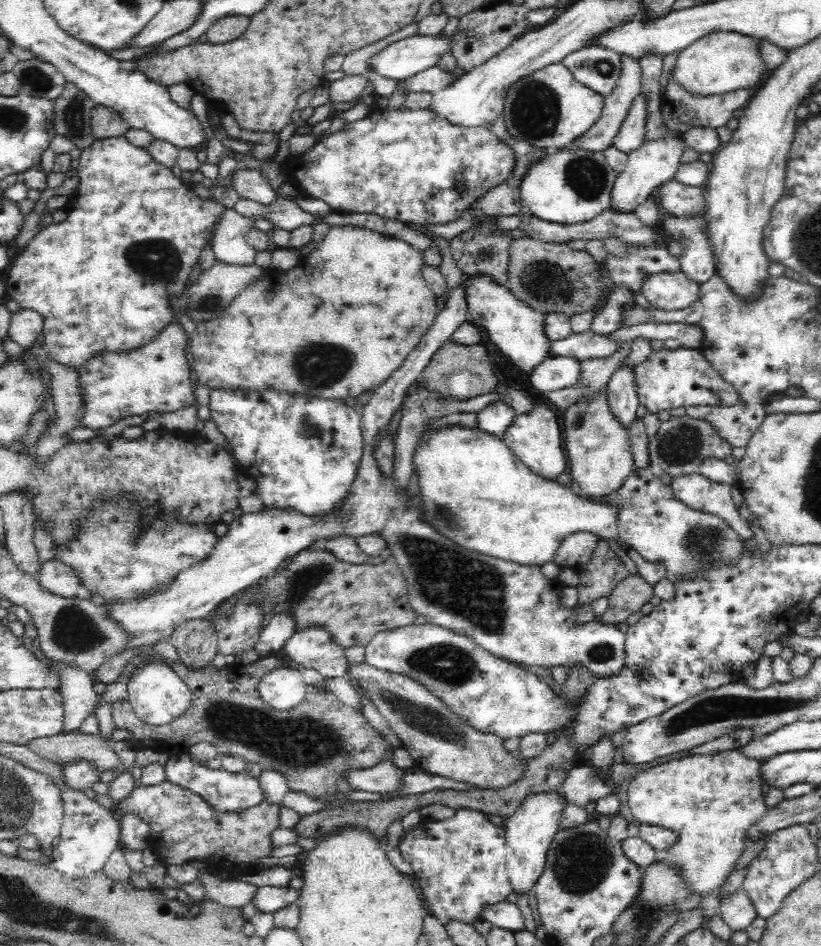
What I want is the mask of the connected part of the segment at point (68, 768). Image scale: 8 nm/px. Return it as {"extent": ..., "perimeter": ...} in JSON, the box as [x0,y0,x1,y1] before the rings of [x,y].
{"extent":[52,760,104,793],"perimeter":[[[72,760],[72,762],[52,762],[60,767],[62,781],[68,789],[84,793],[86,788],[92,788],[94,782],[100,781],[104,770],[99,770],[93,762],[88,760]]]}

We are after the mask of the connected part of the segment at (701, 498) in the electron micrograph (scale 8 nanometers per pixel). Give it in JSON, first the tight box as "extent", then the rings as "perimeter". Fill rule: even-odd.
{"extent":[669,473,754,539],"perimeter":[[[699,473],[673,477],[673,481],[669,485],[676,498],[684,502],[688,508],[723,518],[741,538],[748,539],[754,536],[746,519],[738,515],[736,504],[732,498],[732,485],[712,482]]]}

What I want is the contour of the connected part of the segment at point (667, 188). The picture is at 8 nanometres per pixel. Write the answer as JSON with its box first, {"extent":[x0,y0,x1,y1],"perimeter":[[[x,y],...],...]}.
{"extent":[656,180,713,255],"perimeter":[[[677,180],[662,183],[656,190],[656,196],[659,197],[660,207],[666,210],[669,215],[678,217],[704,217],[702,222],[702,233],[708,239],[710,251],[713,255],[713,244],[709,238],[709,225],[706,219],[706,202],[704,187],[688,186]]]}

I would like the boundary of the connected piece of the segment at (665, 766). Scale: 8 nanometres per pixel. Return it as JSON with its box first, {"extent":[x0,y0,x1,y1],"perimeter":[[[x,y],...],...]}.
{"extent":[628,749,767,926],"perimeter":[[[730,749],[708,755],[686,755],[685,757],[680,757],[680,759],[666,761],[641,772],[629,784],[628,804],[637,822],[639,822],[640,825],[668,828],[678,833],[678,844],[676,844],[676,846],[672,846],[666,854],[661,855],[661,859],[670,861],[670,865],[676,865],[676,869],[678,869],[678,871],[682,871],[682,877],[684,877],[684,879],[688,881],[688,885],[690,885],[691,894],[696,893],[703,896],[702,902],[699,906],[700,909],[704,911],[704,915],[706,915],[706,920],[704,920],[705,926],[711,917],[719,914],[718,896],[720,896],[721,885],[729,878],[729,875],[733,873],[734,864],[746,847],[746,830],[748,830],[750,826],[756,824],[756,822],[766,814],[767,808],[764,805],[765,789],[764,786],[760,785],[760,779],[758,779],[760,778],[760,771],[758,771],[759,768],[760,763],[758,761],[754,759],[746,759],[744,755],[740,754],[740,751]]]}

